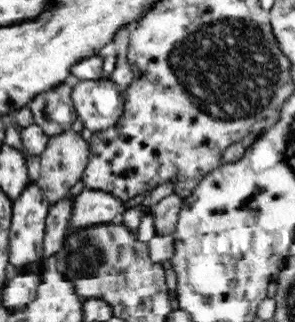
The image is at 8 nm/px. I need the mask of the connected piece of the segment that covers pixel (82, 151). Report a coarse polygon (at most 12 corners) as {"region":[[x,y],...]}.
{"region":[[73,130],[49,138],[37,183],[56,202],[82,178],[91,152]]}

